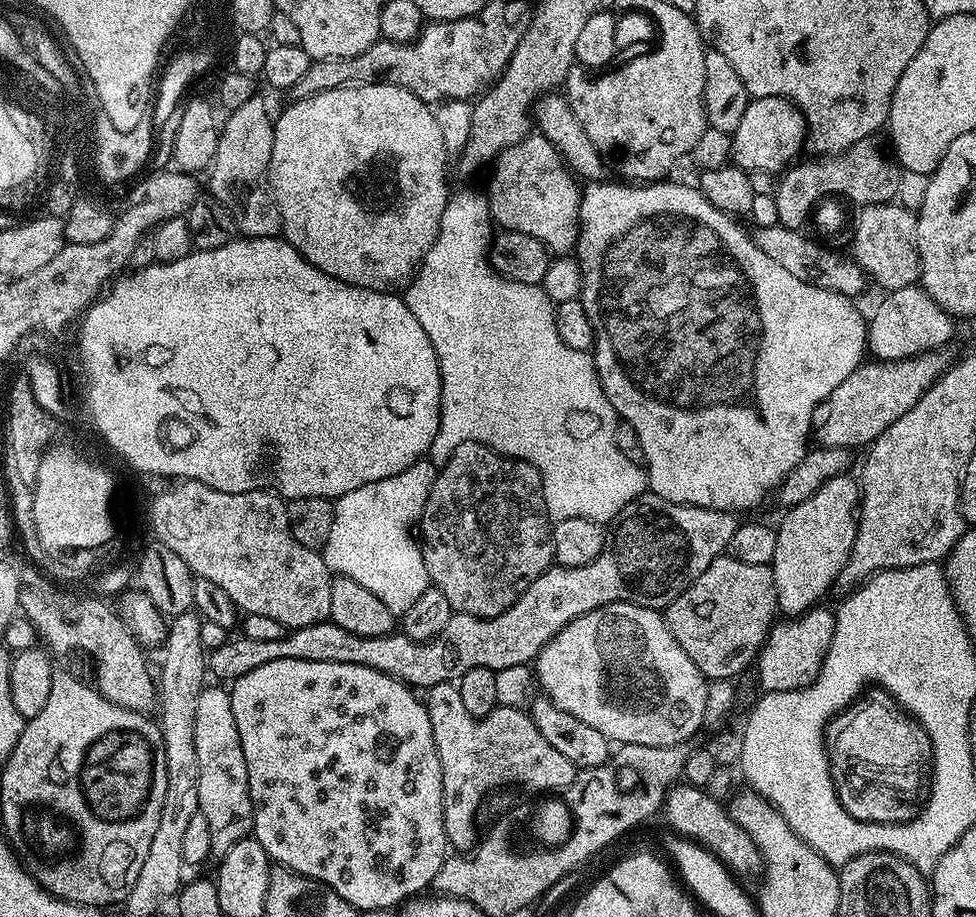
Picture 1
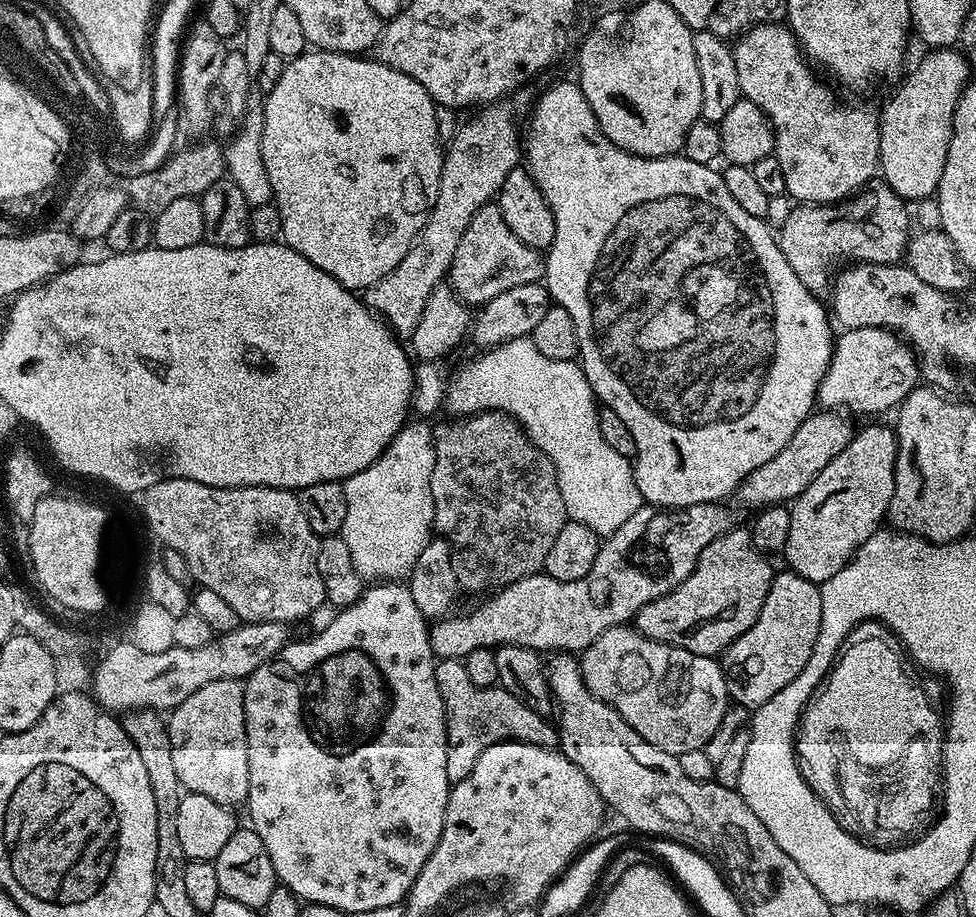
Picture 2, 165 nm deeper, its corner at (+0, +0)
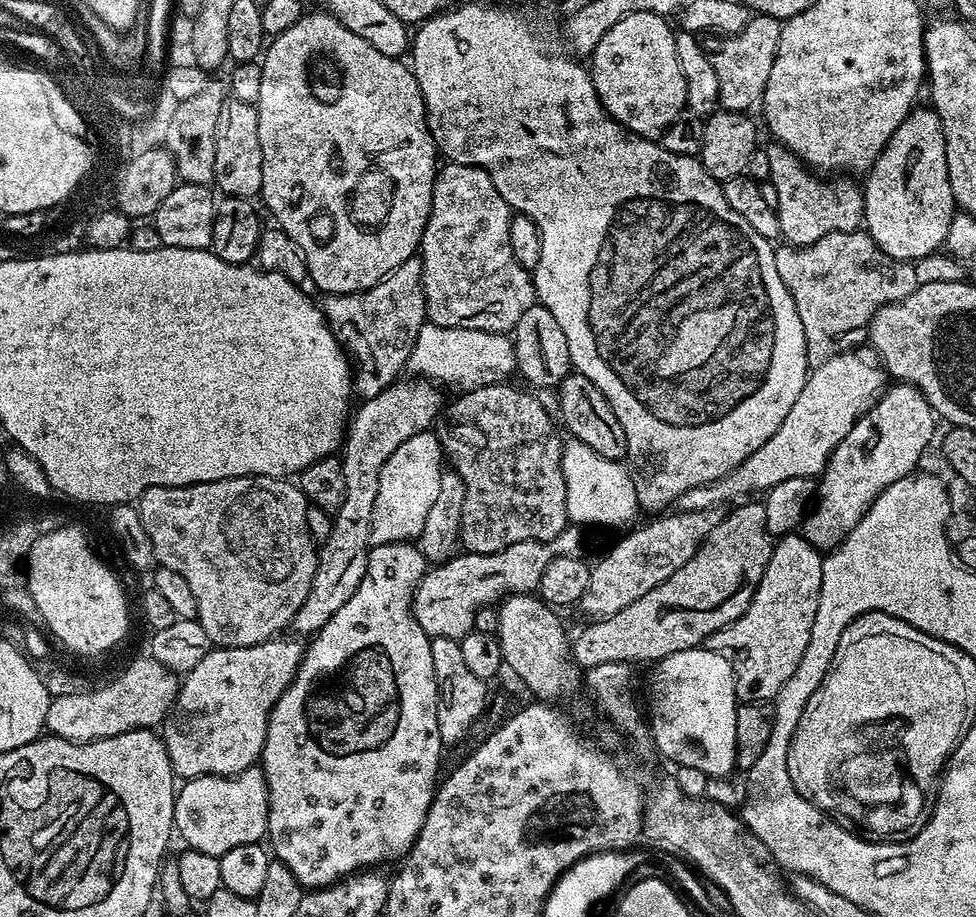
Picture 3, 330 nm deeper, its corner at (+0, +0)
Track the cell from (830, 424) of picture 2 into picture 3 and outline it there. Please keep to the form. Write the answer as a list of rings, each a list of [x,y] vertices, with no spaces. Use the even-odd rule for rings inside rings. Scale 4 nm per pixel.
[[[720,508],[673,512],[674,514],[670,516],[664,516],[668,514],[657,515],[649,524],[628,530],[633,530],[633,532],[626,533],[597,564],[591,565],[590,586],[586,586],[586,594],[582,594],[578,605],[579,611],[584,611],[588,618],[599,618],[618,614],[618,610],[630,606],[630,602],[638,602],[638,598],[642,598],[642,594],[646,594],[649,590],[654,590],[654,586],[666,582],[666,578],[670,578],[670,574],[674,574],[674,570],[682,570],[682,566],[686,566],[686,562],[690,562],[690,558],[694,558],[698,546],[702,546],[702,542],[710,534],[710,530],[714,530],[714,526],[718,526],[718,522],[722,522],[725,518],[725,513]]]

